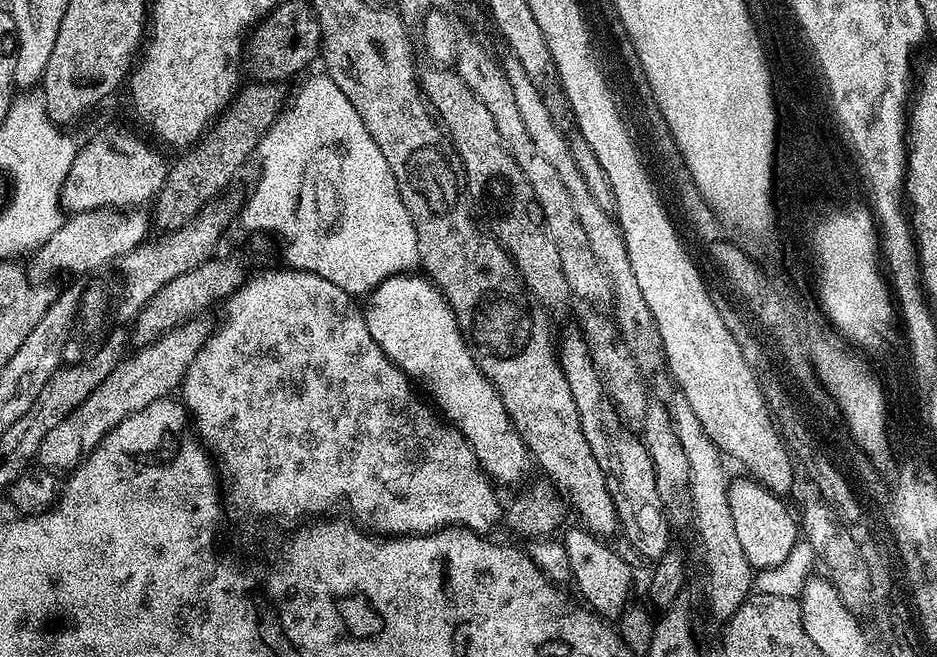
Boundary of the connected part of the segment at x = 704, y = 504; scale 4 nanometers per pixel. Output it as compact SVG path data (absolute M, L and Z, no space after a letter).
M672 390L666 399L666 407L678 434L678 442L682 442L682 450L686 450L686 458L690 462L690 524L696 527L696 536L704 547L704 564L708 567L708 608L712 612L721 612L721 617L727 618L744 604L753 591L754 569L742 551L738 533L734 531L734 518L730 515L728 501L730 476L724 473L726 460L706 430L702 430L698 414L694 414L690 402L686 402L679 390Z

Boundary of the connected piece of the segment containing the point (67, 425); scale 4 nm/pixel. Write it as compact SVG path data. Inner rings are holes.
M195 318L178 324L170 329L164 336L158 337L154 343L141 347L133 357L132 355L120 363L106 382L98 386L81 405L77 406L71 414L58 423L41 444L38 453L38 464L44 470L57 470L65 468L71 470L116 429L128 416L140 412L156 400L165 399L169 394L181 387L184 375L194 362L194 358L208 341L210 328Z

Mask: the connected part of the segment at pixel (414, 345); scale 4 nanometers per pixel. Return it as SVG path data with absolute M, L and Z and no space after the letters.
M401 274L382 281L367 300L368 308L366 304L364 317L374 342L378 342L380 349L421 389L424 387L426 391L432 392L431 403L448 423L456 426L466 442L470 442L485 472L497 485L507 480L526 479L528 471L534 468L532 454L516 432L512 419L506 414L506 406L502 406L502 398L496 393L496 387L482 375L480 367L476 365L472 349L443 292L439 292L435 284L423 274Z

